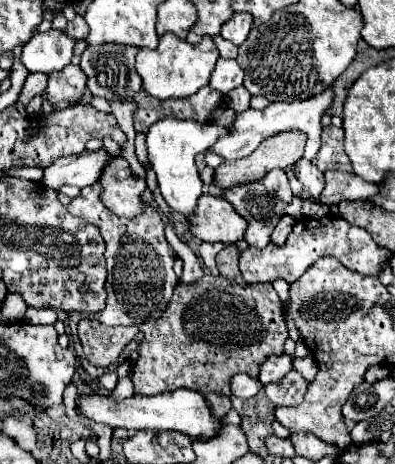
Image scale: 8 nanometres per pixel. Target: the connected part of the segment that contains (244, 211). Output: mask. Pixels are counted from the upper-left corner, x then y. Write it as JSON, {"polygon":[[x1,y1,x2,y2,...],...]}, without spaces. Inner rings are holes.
{"polygon":[[260,181,248,185,236,185,232,189,222,189,220,195,234,207,234,211,248,221,244,231,244,241,252,247,266,247,278,217,284,215,284,201,264,189]]}

